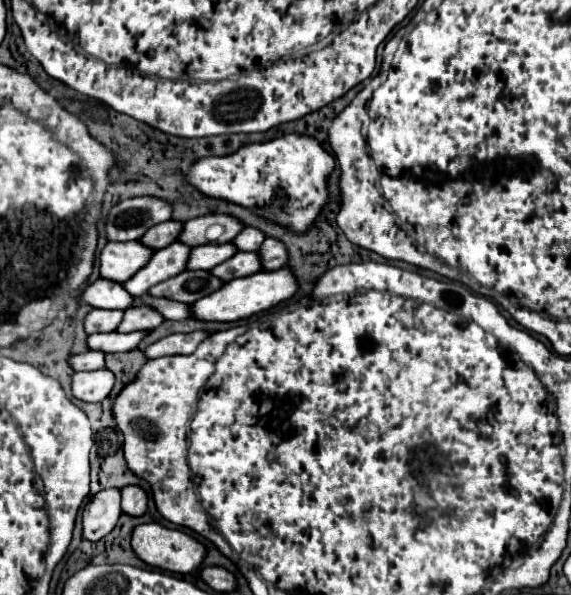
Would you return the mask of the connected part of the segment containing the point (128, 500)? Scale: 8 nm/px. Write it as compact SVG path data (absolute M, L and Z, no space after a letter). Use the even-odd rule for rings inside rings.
M129 485L121 491L121 513L141 517L147 511L147 495L141 487Z

